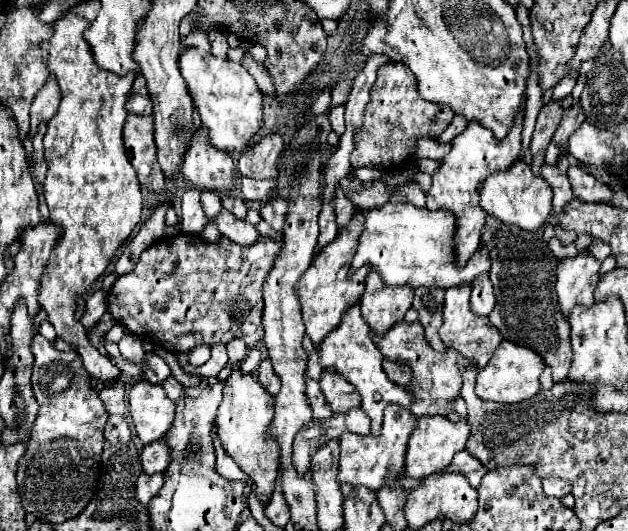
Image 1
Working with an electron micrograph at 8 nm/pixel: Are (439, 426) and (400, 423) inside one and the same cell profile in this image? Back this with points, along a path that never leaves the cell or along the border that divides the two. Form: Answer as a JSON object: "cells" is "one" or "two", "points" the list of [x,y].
{"cells":"two","points":[[402,475],[402,472],[405,467],[405,452],[407,451],[409,436],[412,434],[412,431],[416,428],[417,418]]}

